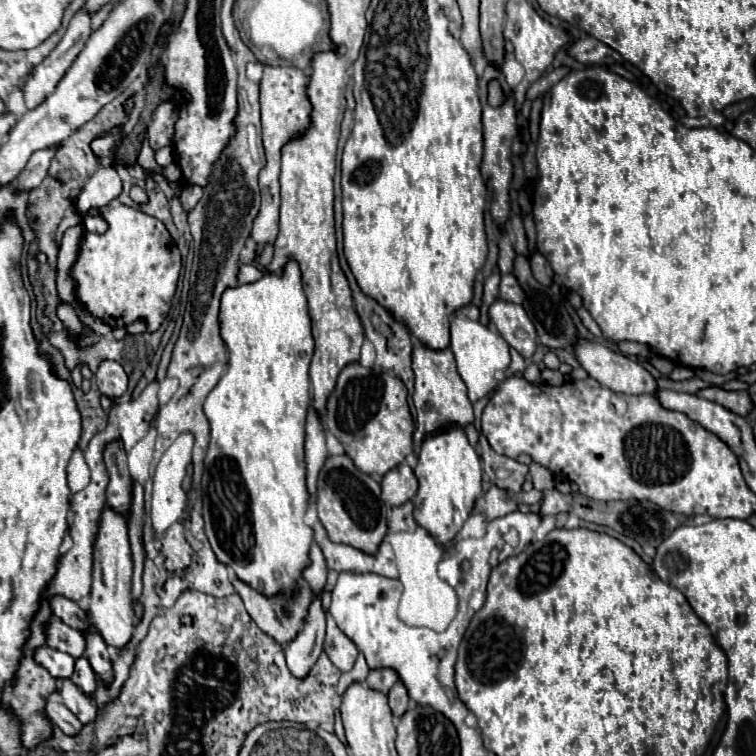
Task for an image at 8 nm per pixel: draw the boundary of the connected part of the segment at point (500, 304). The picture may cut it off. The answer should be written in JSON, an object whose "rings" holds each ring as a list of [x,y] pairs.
{"rings":[[[497,299],[489,307],[489,319],[495,323],[503,339],[519,351],[521,357],[531,357],[535,353],[535,327],[521,305]]]}

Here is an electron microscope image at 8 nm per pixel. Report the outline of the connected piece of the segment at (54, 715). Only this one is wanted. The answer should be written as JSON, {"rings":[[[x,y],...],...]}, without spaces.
{"rings":[[[49,699],[47,703],[45,703],[45,713],[53,719],[53,723],[63,731],[63,733],[67,733],[67,735],[77,735],[79,731],[81,731],[81,727],[83,727],[83,723],[81,721],[77,721],[77,717],[63,705],[63,703],[59,703],[57,699],[53,701],[53,699]]]}

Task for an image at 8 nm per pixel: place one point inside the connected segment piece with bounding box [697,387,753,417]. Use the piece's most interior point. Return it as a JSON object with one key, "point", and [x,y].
{"point":[739,402]}

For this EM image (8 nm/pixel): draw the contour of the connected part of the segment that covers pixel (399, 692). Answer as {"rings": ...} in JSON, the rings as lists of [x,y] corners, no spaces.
{"rings":[[[397,681],[393,685],[393,689],[389,691],[389,707],[391,707],[391,711],[393,711],[395,717],[401,717],[407,711],[407,705],[409,705],[407,689],[405,689],[403,681]]]}

